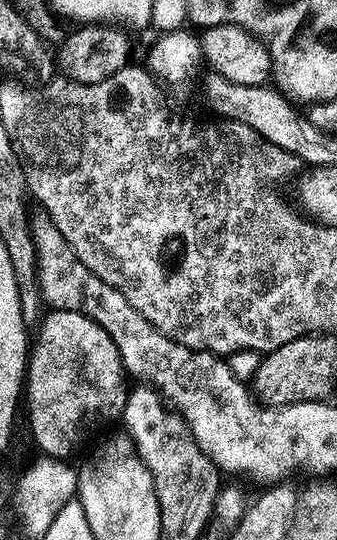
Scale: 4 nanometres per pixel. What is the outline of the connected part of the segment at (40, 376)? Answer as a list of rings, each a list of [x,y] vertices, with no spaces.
[[[77,307],[46,312],[27,353],[23,405],[29,408],[29,433],[47,457],[69,459],[104,421],[125,408],[121,356],[107,331]]]

